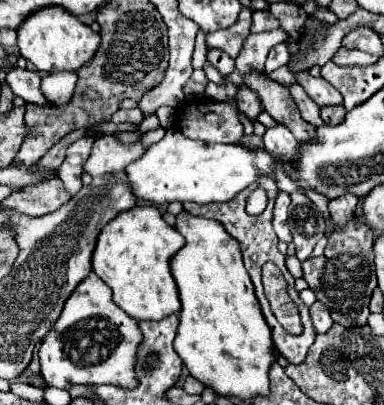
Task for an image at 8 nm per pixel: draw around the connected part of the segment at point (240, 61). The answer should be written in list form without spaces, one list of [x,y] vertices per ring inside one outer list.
[[[274,29],[274,31],[264,31],[264,33],[250,33],[242,51],[240,51],[240,55],[238,55],[238,59],[236,59],[236,69],[240,71],[240,75],[250,73],[252,69],[262,73],[268,51],[274,45],[284,43],[286,39],[288,39],[288,33],[284,29]]]

